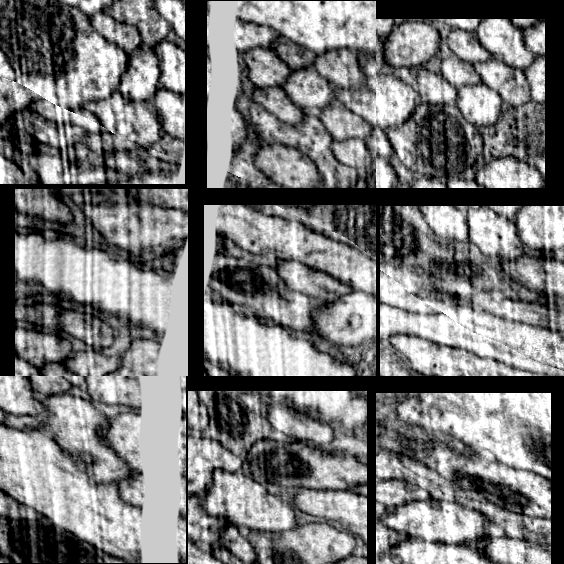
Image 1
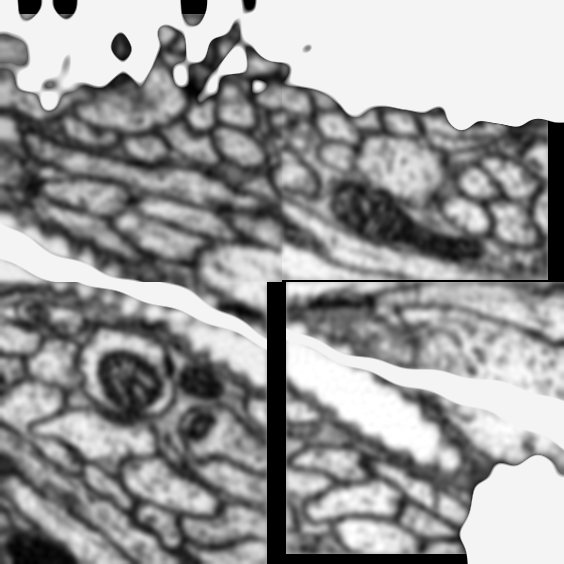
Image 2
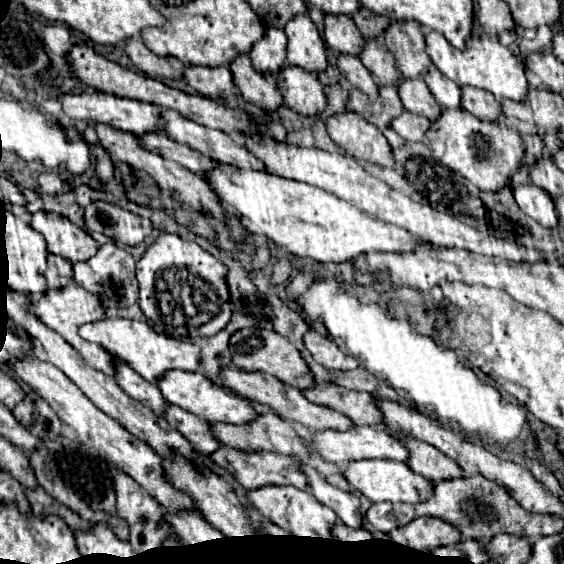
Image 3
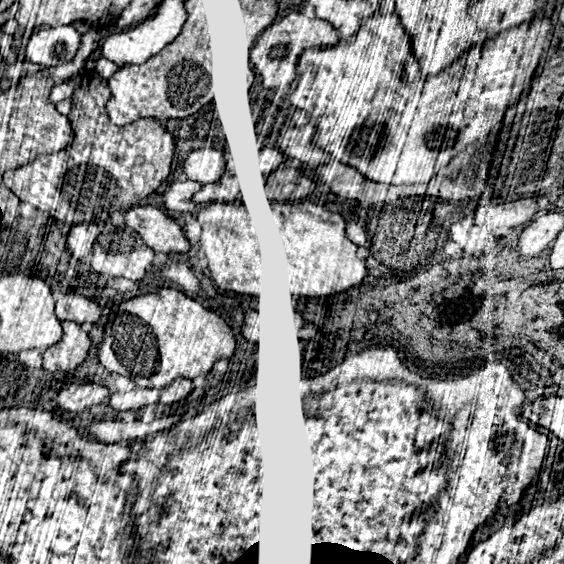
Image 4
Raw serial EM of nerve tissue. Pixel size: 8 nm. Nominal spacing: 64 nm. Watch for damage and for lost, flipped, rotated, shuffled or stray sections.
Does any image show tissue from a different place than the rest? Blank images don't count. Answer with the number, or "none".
4

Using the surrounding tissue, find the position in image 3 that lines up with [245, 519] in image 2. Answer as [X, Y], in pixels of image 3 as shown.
[289, 437]

